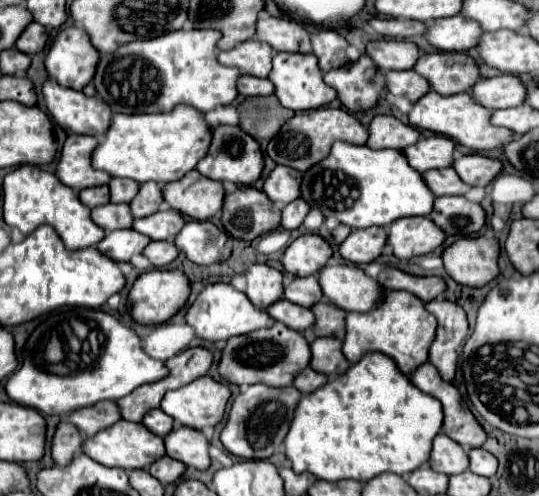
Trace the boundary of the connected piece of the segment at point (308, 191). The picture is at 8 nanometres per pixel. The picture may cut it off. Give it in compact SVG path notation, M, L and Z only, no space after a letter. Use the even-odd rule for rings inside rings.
M336 142L328 158L304 174L302 198L324 216L334 216L354 230L388 226L406 216L428 216L432 212L432 202L436 200L426 188L422 174L408 166L402 152L372 150L348 142Z

